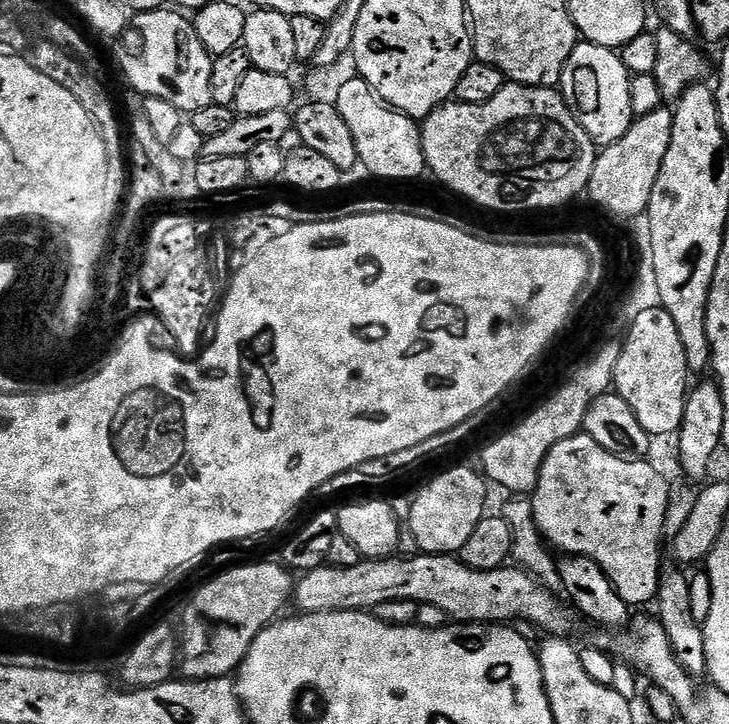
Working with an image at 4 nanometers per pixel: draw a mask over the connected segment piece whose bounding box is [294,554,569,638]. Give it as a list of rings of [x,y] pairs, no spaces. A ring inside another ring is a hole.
[[[419,554],[408,559],[403,558],[389,558],[387,560],[365,560],[360,559],[358,566],[350,566],[349,568],[329,568],[327,566],[322,568],[315,568],[309,572],[303,573],[295,581],[294,584],[294,604],[297,604],[301,613],[307,614],[309,612],[363,612],[365,610],[374,610],[378,606],[382,606],[382,602],[394,602],[395,600],[409,600],[415,604],[429,604],[430,606],[438,606],[438,610],[446,610],[446,614],[453,621],[461,624],[498,624],[501,626],[507,625],[509,622],[516,622],[512,620],[525,620],[528,624],[533,624],[536,628],[541,628],[542,631],[548,632],[544,634],[551,634],[556,638],[564,638],[568,633],[568,612],[569,609],[559,604],[557,593],[549,592],[548,589],[543,588],[537,580],[529,576],[523,568],[519,566],[505,566],[498,570],[470,570],[470,566],[466,566],[455,555],[449,554],[446,556],[429,556],[427,554]]]

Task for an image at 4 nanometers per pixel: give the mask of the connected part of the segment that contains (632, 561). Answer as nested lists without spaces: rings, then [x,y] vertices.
[[[577,434],[566,438],[562,442],[558,442],[558,446],[554,446],[554,450],[550,450],[550,454],[542,466],[540,477],[538,478],[534,491],[531,493],[530,499],[532,501],[536,524],[540,528],[541,537],[543,537],[553,549],[561,548],[559,550],[561,553],[585,556],[594,562],[598,562],[598,566],[602,566],[606,578],[610,578],[614,590],[618,590],[620,597],[623,598],[629,606],[636,606],[636,604],[648,603],[651,605],[658,594],[660,569],[662,567],[662,561],[660,561],[660,543],[664,540],[664,523],[668,520],[668,492],[670,492],[670,486],[665,483],[662,478],[658,477],[653,467],[648,464],[647,459],[623,460],[621,456],[610,454],[610,450],[598,446],[598,442],[594,442],[594,438],[590,438],[586,434]]]

